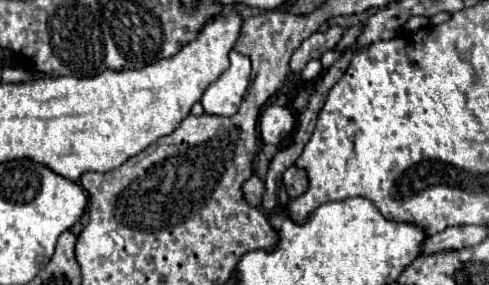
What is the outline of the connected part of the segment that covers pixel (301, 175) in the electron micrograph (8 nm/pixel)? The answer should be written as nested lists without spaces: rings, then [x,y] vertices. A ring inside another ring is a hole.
[[[291,166],[283,172],[283,184],[285,184],[289,198],[301,196],[307,190],[307,174],[303,170],[299,170],[297,166]]]

